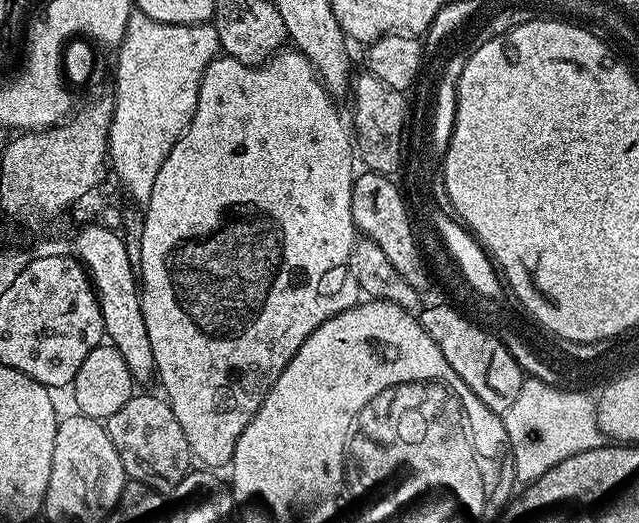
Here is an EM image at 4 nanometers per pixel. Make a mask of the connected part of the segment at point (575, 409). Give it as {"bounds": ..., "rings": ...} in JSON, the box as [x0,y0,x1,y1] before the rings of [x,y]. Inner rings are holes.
{"bounds":[502,377,607,484],"rings":[[[527,377],[520,385],[516,401],[502,415],[506,436],[510,442],[510,459],[514,463],[514,477],[519,484],[534,483],[548,469],[560,465],[576,453],[596,449],[607,442],[605,433],[596,421],[596,403],[582,389],[556,387],[542,380]]]}

